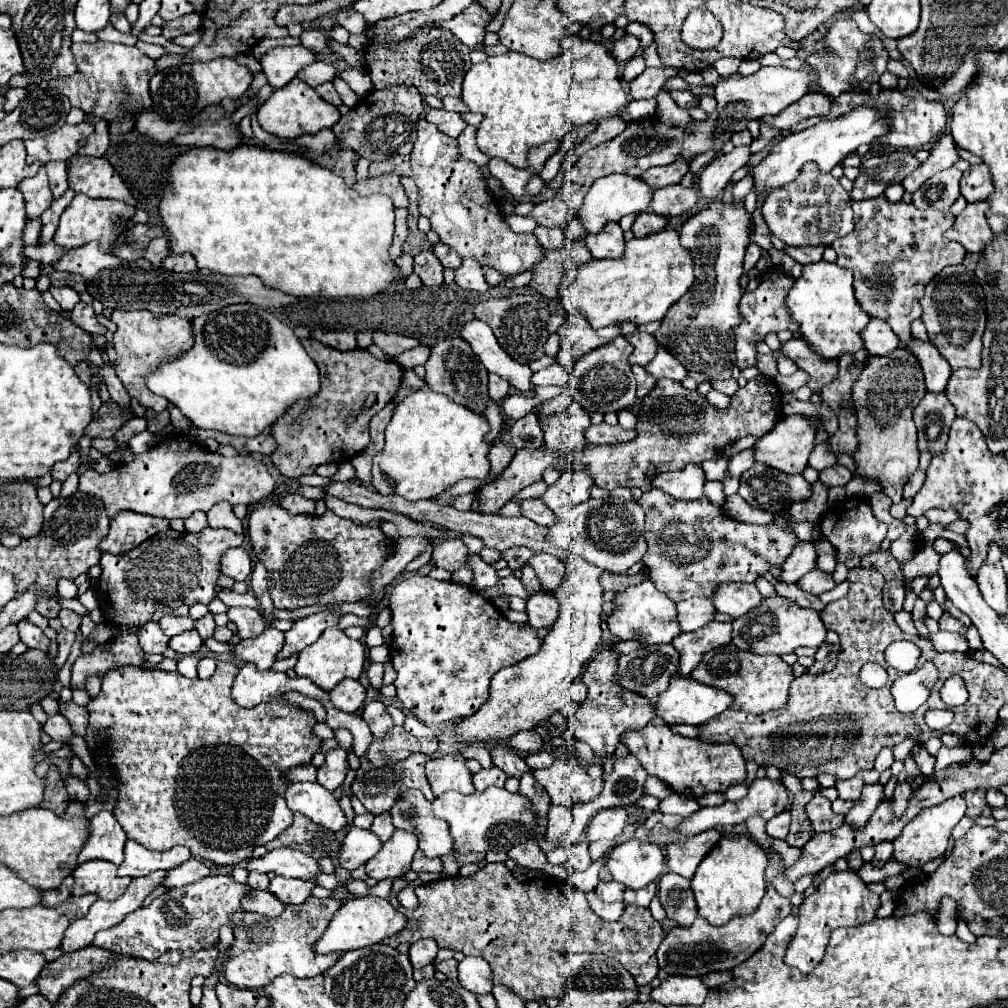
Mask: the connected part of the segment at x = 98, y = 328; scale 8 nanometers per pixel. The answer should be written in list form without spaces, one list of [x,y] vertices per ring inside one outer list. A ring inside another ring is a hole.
[[[79,301],[75,305],[75,309],[71,311],[71,321],[77,323],[87,333],[99,333],[99,335],[105,335],[107,333],[107,327],[103,327],[97,321],[97,315],[95,315],[93,307],[87,305],[87,303],[83,303],[83,301]]]

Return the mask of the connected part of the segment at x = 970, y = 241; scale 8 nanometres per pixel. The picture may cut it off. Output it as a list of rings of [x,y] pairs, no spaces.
[[[987,201],[969,203],[955,217],[955,223],[945,233],[945,237],[959,241],[969,253],[981,253],[987,247],[987,243],[991,243],[991,239],[993,239],[987,217],[985,217],[987,211],[989,211]]]

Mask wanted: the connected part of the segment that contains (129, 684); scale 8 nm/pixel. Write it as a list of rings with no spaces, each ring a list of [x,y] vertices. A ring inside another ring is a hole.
[[[217,661],[217,669],[215,669],[213,677],[207,679],[207,681],[183,677],[179,671],[167,672],[161,671],[161,669],[139,671],[139,667],[119,667],[115,671],[109,671],[103,677],[101,693],[87,703],[87,709],[89,709],[87,745],[89,745],[89,749],[95,749],[97,737],[107,737],[109,739],[111,763],[115,763],[115,767],[119,771],[119,779],[121,779],[119,803],[113,809],[113,815],[121,823],[121,827],[123,827],[123,831],[127,833],[129,839],[141,843],[143,847],[147,847],[151,851],[165,851],[165,849],[171,849],[173,845],[185,845],[185,847],[189,847],[193,857],[213,861],[217,865],[237,865],[237,863],[241,863],[245,859],[251,859],[253,847],[269,843],[271,839],[275,839],[283,829],[287,829],[293,823],[293,813],[287,807],[287,803],[273,803],[273,801],[275,801],[277,795],[283,797],[287,787],[289,787],[289,779],[285,777],[287,771],[293,769],[293,767],[299,767],[299,765],[309,765],[311,757],[319,751],[321,739],[313,733],[315,717],[313,717],[311,711],[303,709],[301,705],[291,705],[289,701],[285,701],[283,699],[285,695],[271,697],[269,701],[259,703],[253,709],[239,707],[231,697],[231,685],[233,685],[235,673],[239,673],[239,667],[235,663]],[[103,727],[109,727],[109,731],[105,735],[101,731]]]

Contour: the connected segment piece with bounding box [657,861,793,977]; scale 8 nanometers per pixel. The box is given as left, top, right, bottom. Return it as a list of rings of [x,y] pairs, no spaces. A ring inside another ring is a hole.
[[[781,861],[771,863],[765,871],[765,895],[763,901],[759,903],[759,907],[749,913],[749,915],[735,915],[731,917],[731,921],[727,925],[715,927],[709,925],[703,917],[697,917],[695,923],[691,927],[679,927],[675,925],[663,939],[659,951],[657,951],[657,959],[659,959],[659,967],[663,971],[667,971],[669,975],[689,975],[689,977],[703,977],[707,973],[713,971],[731,971],[733,967],[741,965],[743,961],[747,961],[753,953],[757,953],[763,945],[765,939],[769,937],[769,933],[777,927],[779,921],[783,921],[793,905],[789,899],[781,897],[775,887],[771,885],[771,881],[775,877],[783,877],[785,875],[785,867]]]

